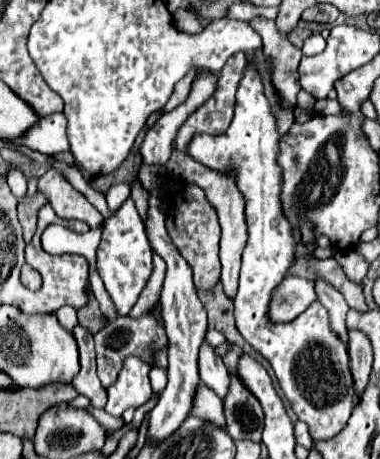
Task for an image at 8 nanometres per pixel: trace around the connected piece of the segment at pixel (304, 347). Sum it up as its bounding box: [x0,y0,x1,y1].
[187,55,357,441]

